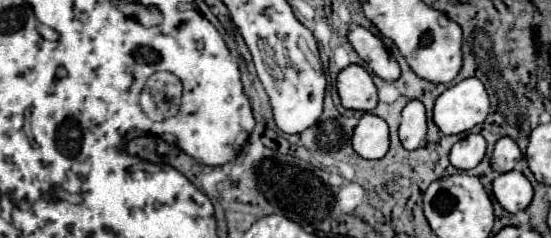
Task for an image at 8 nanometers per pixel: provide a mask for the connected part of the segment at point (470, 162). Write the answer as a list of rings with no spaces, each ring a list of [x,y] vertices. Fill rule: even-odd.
[[[468,134],[464,140],[456,142],[450,152],[450,164],[458,170],[474,168],[486,152],[486,140],[480,134]]]

